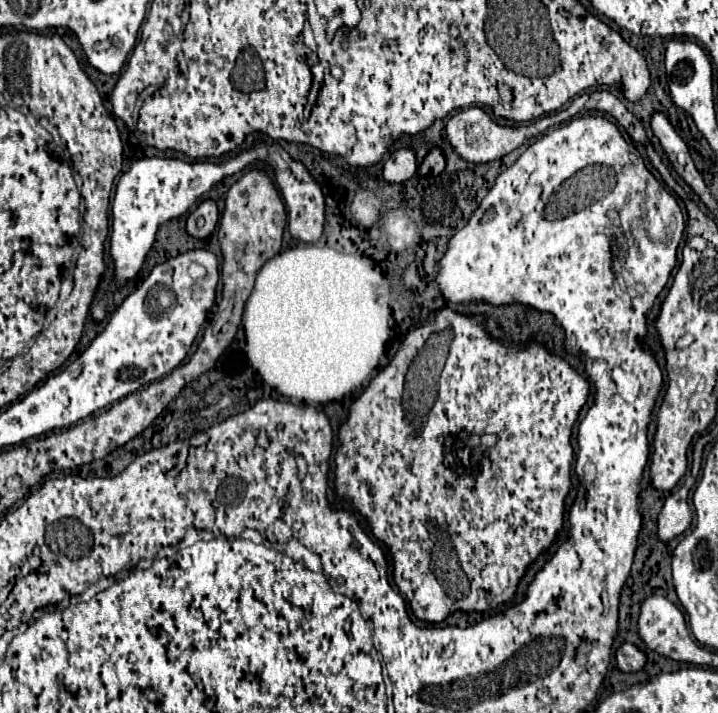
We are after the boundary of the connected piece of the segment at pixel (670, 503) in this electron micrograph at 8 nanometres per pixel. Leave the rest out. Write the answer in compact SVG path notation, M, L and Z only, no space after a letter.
M688 483L674 491L666 501L664 507L658 515L658 537L660 541L670 541L678 535L682 535L690 521L692 521L692 511L688 505Z

